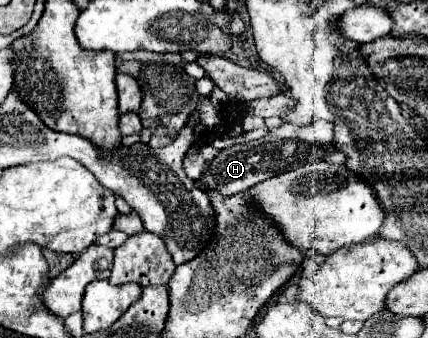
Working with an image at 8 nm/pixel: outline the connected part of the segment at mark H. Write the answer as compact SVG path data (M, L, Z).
M315 120L309 126L293 126L293 124L281 124L279 128L271 128L267 136L245 142L245 144L235 144L231 148L221 150L209 164L207 174L201 178L203 186L209 190L215 190L223 196L233 196L239 192L249 190L251 186L289 172L293 168L299 168L303 164L321 160L325 154L335 152L333 148L333 124L325 120Z

